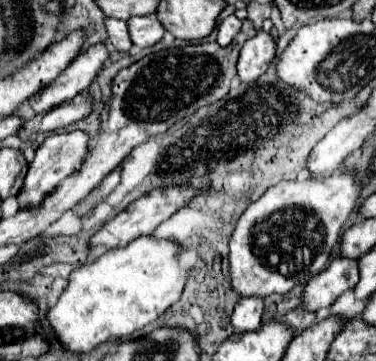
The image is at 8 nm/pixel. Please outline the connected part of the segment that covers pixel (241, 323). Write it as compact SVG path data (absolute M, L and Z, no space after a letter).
M241 298L233 310L231 324L237 332L257 330L263 316L263 298Z

